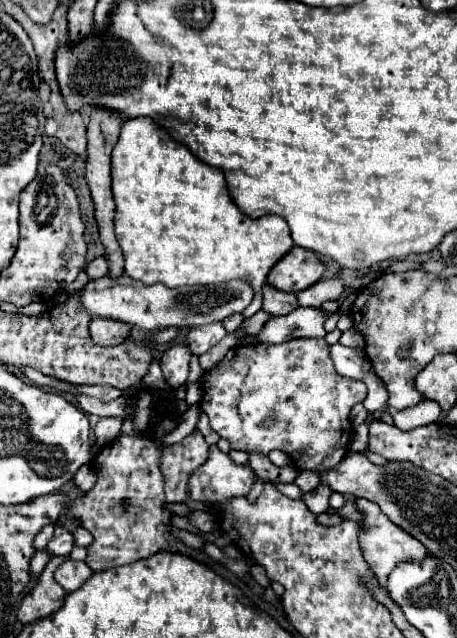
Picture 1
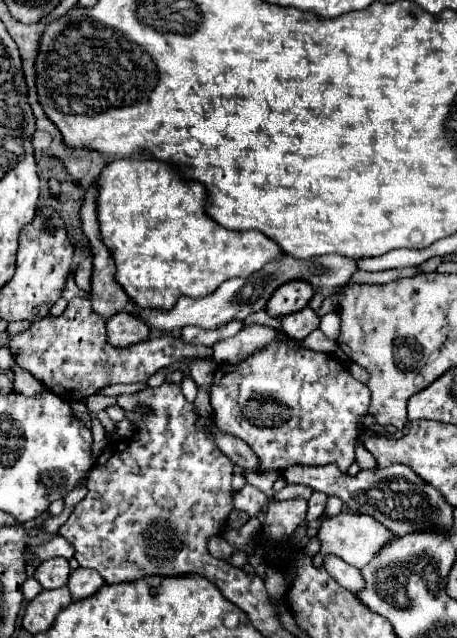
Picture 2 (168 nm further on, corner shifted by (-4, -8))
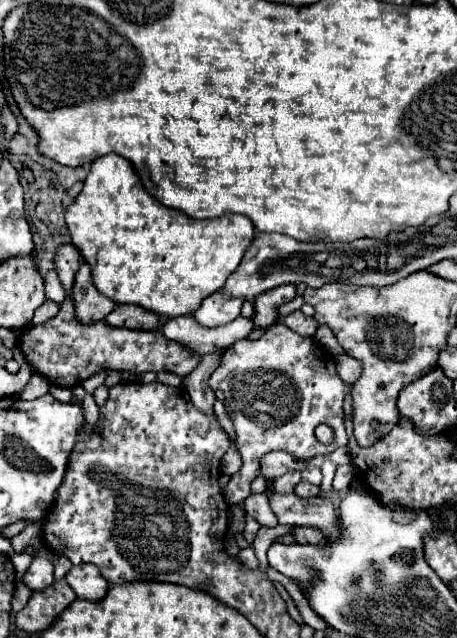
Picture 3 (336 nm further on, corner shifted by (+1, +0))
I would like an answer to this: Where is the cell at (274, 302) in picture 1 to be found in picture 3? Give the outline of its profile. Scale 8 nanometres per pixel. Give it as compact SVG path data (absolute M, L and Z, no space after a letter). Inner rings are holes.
M300 310L288 314L288 316L284 318L284 324L286 324L290 330L298 332L300 336L314 336L314 334L316 334L316 328L318 328L318 322L316 322L314 318L304 316Z

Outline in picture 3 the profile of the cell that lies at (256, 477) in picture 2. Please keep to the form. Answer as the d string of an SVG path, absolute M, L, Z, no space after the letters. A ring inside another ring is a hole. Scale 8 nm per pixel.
M230 446L228 452L226 452L224 458L222 458L222 474L232 476L232 474L236 474L236 472L240 470L240 466L242 466L242 462L240 462L240 454L238 454L236 446Z

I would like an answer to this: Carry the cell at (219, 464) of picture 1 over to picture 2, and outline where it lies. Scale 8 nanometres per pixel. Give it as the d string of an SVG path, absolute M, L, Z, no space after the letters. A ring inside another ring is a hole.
M245 484L239 492L233 492L233 508L243 510L249 516L257 516L267 500L269 498L261 490L253 488L251 484Z

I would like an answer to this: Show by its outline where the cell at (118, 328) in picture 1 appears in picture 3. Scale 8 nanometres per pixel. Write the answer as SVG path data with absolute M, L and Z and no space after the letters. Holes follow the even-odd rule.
M116 306L108 316L106 322L116 328L130 328L130 330L154 330L160 326L160 316L152 314L140 306Z

